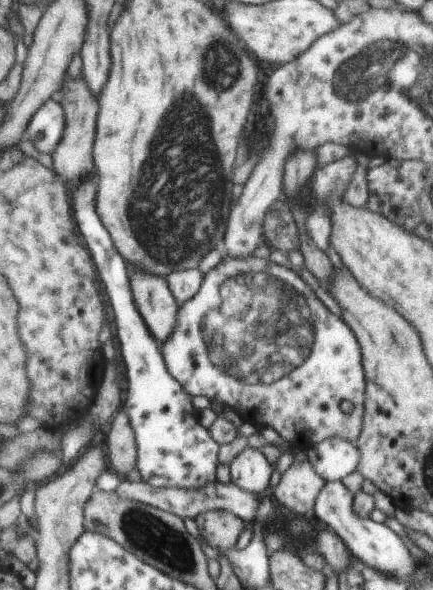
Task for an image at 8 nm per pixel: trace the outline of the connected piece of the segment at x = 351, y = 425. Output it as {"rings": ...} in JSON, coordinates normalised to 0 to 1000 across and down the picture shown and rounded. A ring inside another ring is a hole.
{"rings":[[[524,432],[517,437],[494,458],[473,464],[471,478],[457,498],[416,520],[406,559],[393,569],[393,576],[372,588],[383,617],[402,641],[443,671],[476,671],[485,680],[503,678],[517,688],[533,690],[561,712],[596,724],[628,725],[633,732],[647,737],[647,742],[656,742],[665,749],[665,754],[679,764],[707,763],[721,753],[760,742],[820,747],[834,729],[836,705],[841,705],[841,654],[845,654],[845,647],[841,647],[841,620],[836,620],[831,583],[818,573],[813,559],[790,542],[790,536],[776,536],[771,529],[762,529],[762,522],[753,522],[753,508],[737,508],[734,495],[725,495],[725,488],[716,488],[674,456],[661,456],[635,446],[614,447],[614,454],[577,454],[573,439],[550,441],[550,437],[531,437]],[[790,678],[813,688],[808,698],[785,695]]]}

